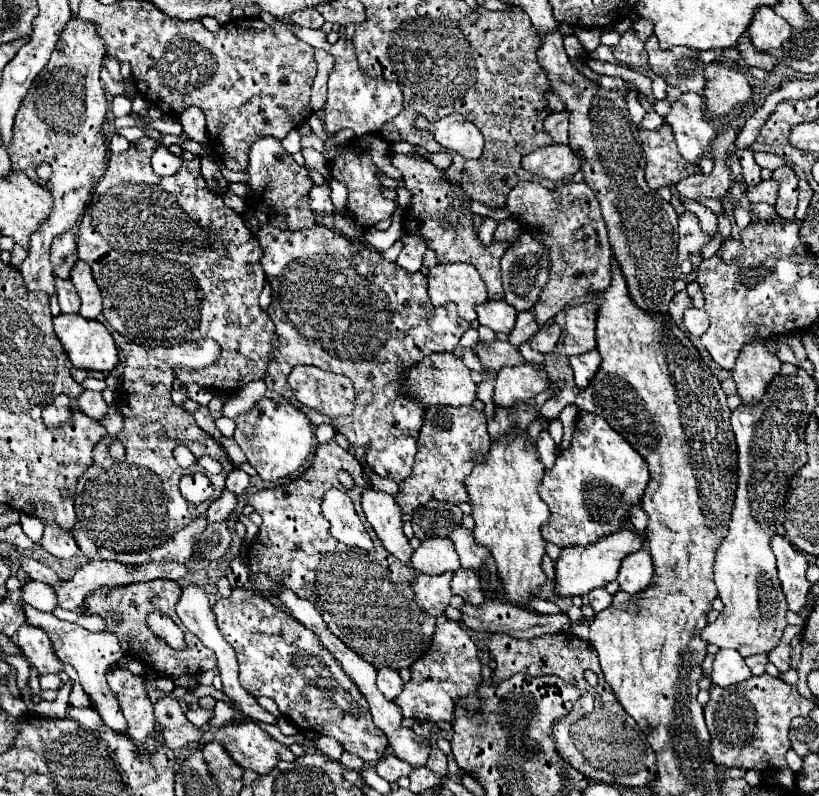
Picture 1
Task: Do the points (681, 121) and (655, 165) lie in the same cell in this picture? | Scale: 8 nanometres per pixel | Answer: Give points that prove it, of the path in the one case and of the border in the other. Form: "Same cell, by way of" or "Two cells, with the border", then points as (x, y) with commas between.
Two cells, with the border (665, 122), (669, 123), (673, 129), (675, 142), (682, 157), (689, 164), (698, 166)

